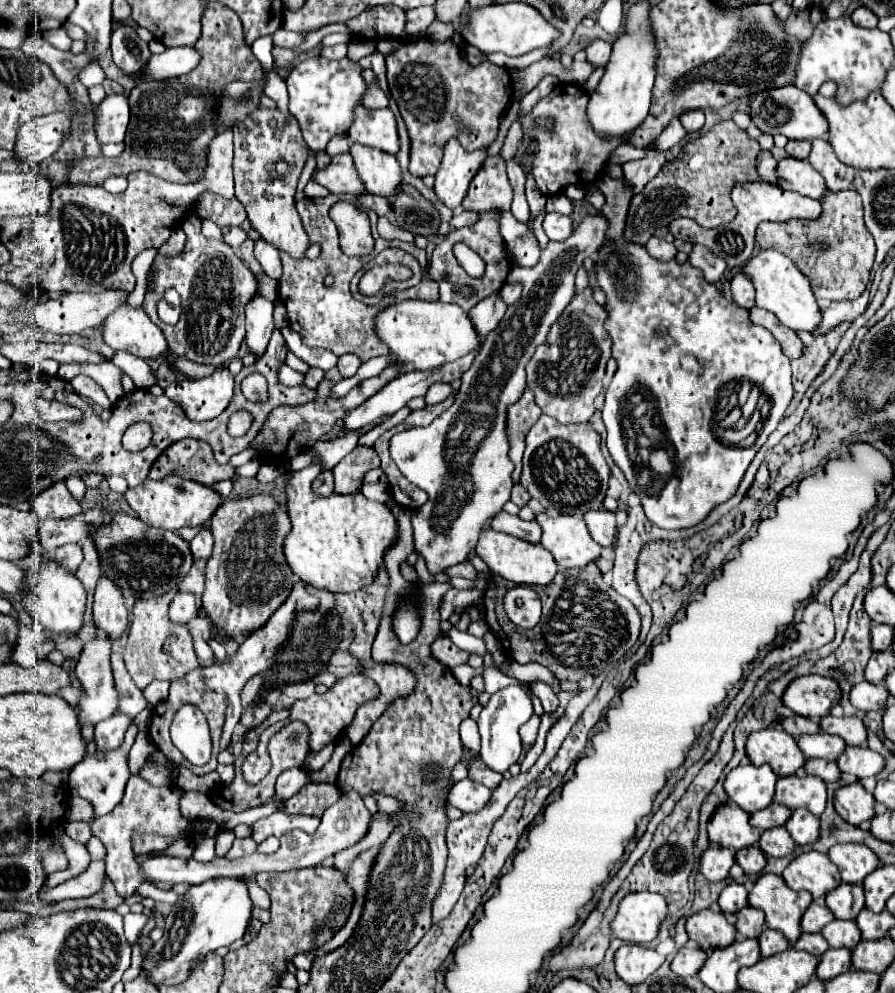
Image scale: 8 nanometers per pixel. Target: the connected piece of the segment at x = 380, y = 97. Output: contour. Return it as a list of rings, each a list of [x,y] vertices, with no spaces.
[[[363,70],[363,80],[367,84],[367,92],[363,94],[363,106],[365,108],[385,108],[387,106],[387,96],[379,90],[377,78],[371,70]]]

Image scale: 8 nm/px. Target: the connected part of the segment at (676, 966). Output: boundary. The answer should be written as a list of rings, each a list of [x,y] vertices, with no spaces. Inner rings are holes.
[[[687,944],[687,946],[677,950],[677,954],[671,962],[671,970],[679,976],[693,976],[693,974],[699,972],[705,958],[707,958],[707,954],[699,946]]]

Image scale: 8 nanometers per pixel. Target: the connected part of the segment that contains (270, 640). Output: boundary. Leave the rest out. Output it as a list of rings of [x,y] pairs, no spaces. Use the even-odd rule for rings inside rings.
[[[299,582],[293,586],[289,598],[279,606],[279,612],[275,612],[275,616],[271,616],[271,620],[267,620],[267,624],[263,624],[263,628],[259,628],[259,632],[251,632],[251,636],[247,636],[247,640],[239,646],[239,650],[227,662],[205,666],[201,670],[193,670],[183,680],[171,682],[167,700],[159,702],[153,708],[151,724],[149,724],[149,736],[155,742],[155,746],[167,756],[167,760],[175,762],[177,766],[189,768],[195,774],[207,774],[207,772],[213,772],[217,768],[217,754],[221,750],[225,750],[227,744],[231,742],[233,726],[237,724],[237,720],[243,712],[239,694],[249,678],[267,670],[267,664],[271,664],[271,656],[275,656],[275,648],[279,648],[279,644],[283,644],[283,640],[287,640],[287,632],[291,632],[291,616],[295,616],[295,608],[319,608],[319,598],[311,594],[311,590],[305,582]],[[185,702],[193,702],[195,706],[199,706],[203,710],[203,714],[207,716],[209,726],[211,726],[213,752],[211,759],[205,766],[191,766],[169,738],[171,720],[173,720],[175,712],[179,710],[179,706],[183,706]]]

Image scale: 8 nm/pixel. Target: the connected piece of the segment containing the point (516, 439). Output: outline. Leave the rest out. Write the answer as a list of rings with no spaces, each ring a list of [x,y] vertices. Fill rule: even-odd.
[[[527,388],[517,404],[513,404],[507,412],[507,432],[509,432],[509,458],[515,464],[513,470],[513,482],[519,480],[521,476],[521,456],[525,450],[525,436],[531,430],[531,426],[539,420],[541,408],[535,404],[531,390]]]

